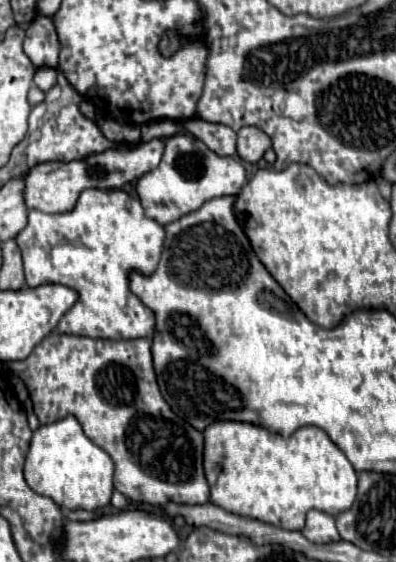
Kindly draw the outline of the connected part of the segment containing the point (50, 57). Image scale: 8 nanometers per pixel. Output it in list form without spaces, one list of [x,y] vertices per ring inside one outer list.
[[[37,16],[27,28],[23,48],[35,66],[57,68],[59,42],[57,42],[57,32],[55,32],[53,20],[45,18],[45,16]]]

